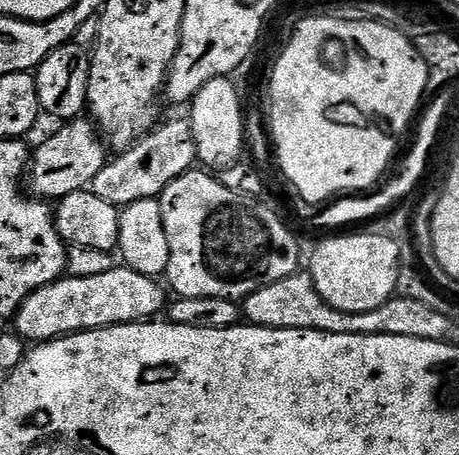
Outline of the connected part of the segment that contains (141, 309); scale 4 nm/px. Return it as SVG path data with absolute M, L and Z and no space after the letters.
M115 267L104 274L88 278L63 276L61 279L37 289L24 299L18 309L16 332L27 343L54 341L70 333L83 333L113 325L133 325L135 321L148 321L167 308L167 290L161 280L140 275L125 267Z

